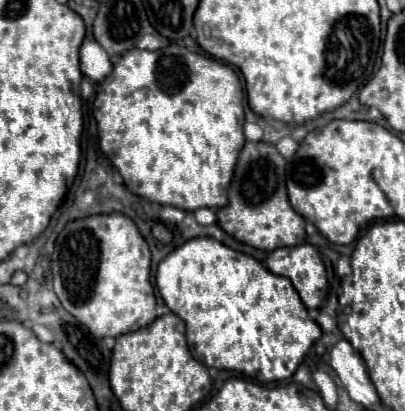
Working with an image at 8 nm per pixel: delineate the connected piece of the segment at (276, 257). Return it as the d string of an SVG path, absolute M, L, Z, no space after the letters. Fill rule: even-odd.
M303 243L295 247L279 247L267 255L265 265L275 275L289 277L307 307L319 307L325 299L325 265L313 245Z

